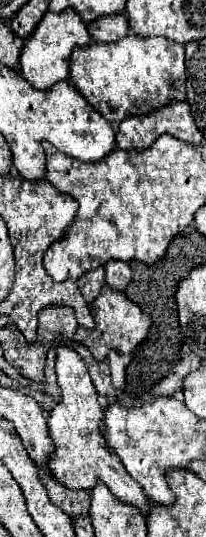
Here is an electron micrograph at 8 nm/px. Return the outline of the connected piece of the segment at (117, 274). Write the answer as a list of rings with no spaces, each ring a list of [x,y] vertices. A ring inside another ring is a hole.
[[[107,262],[105,266],[105,282],[109,288],[115,288],[115,290],[125,290],[127,284],[131,282],[131,268],[129,264],[125,262]]]

